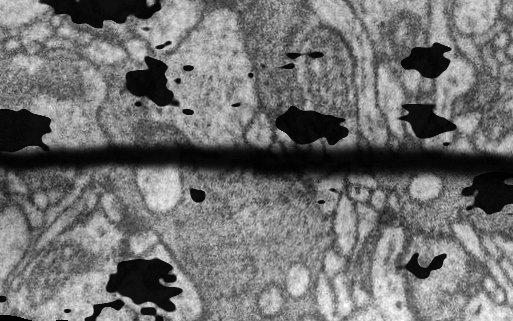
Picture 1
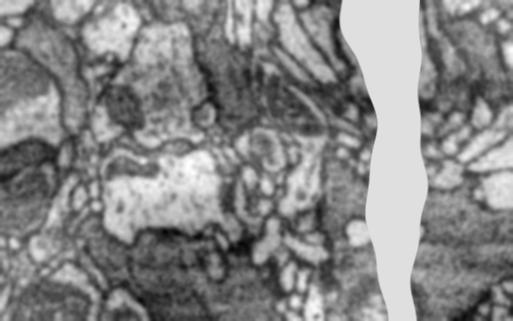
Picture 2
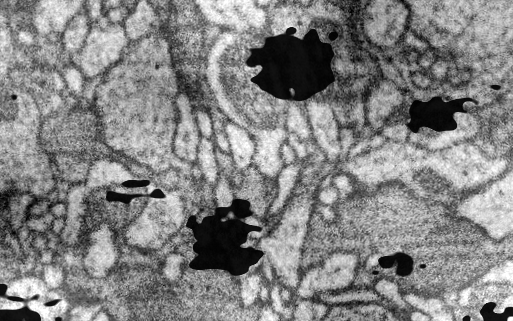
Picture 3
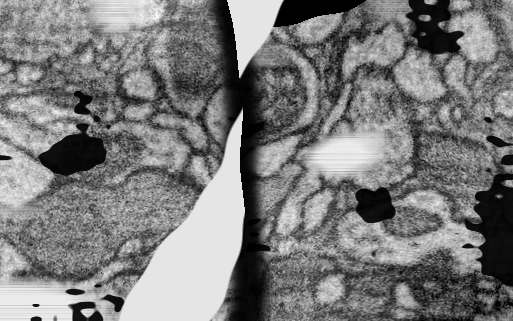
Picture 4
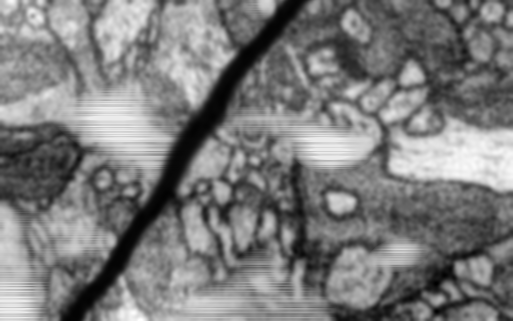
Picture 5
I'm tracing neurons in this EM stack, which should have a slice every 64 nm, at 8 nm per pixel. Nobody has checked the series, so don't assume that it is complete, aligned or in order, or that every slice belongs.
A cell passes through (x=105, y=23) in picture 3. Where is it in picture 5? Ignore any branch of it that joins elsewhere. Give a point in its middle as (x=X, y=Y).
(x=122, y=18)

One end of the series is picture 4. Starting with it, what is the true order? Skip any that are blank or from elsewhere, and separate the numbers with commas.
4, 3, 1, 2, 5

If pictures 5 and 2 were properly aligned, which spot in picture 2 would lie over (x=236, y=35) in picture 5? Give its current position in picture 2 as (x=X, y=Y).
(x=205, y=61)

